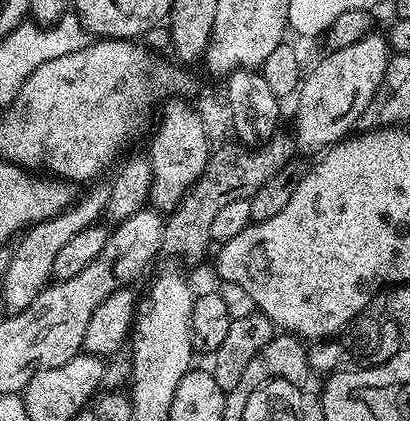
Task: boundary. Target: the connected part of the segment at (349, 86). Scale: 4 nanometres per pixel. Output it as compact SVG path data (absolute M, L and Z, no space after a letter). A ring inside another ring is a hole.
M377 31L367 33L366 37L351 43L349 47L329 50L323 61L314 65L314 70L303 76L296 94L298 115L294 121L294 138L302 150L323 152L343 140L357 126L364 115L364 107L372 103L372 95L384 79L384 71L392 56L390 42Z

